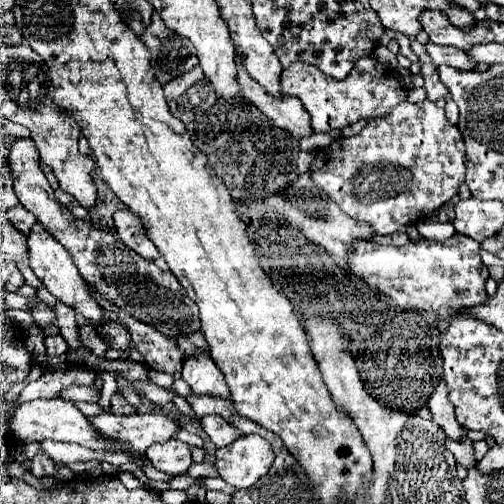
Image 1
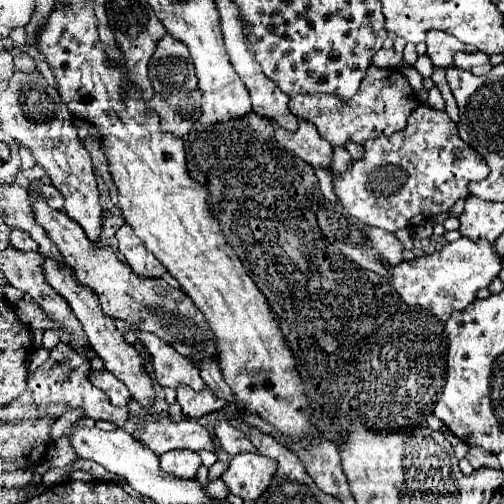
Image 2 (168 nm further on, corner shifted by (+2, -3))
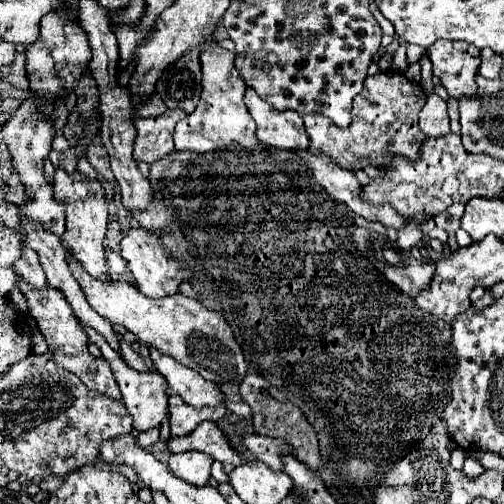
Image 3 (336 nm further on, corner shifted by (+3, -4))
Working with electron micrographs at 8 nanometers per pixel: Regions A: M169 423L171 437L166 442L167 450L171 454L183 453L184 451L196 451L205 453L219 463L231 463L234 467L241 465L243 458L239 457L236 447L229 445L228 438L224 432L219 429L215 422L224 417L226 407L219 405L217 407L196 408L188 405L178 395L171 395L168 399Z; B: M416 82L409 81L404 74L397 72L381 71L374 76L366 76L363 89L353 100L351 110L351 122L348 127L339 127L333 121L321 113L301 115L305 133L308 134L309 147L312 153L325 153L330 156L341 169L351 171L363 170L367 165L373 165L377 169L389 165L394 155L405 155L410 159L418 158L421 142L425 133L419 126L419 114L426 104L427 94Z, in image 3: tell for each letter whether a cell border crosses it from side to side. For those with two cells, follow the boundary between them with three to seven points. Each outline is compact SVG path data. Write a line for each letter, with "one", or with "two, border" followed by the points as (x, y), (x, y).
A: two, border (214, 422), (202, 420), (191, 432), (171, 436)
B: one

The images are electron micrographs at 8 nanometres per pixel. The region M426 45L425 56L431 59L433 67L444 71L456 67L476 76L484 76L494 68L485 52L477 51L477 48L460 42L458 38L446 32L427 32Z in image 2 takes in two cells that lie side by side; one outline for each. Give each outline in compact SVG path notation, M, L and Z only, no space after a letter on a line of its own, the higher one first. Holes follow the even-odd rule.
M431 30L426 34L426 55L431 59L433 67L440 68L444 71L455 68L455 53L465 52L474 53L477 48L470 47L458 38L440 30Z
M481 51L455 53L454 64L456 68L472 72L476 76L484 76L484 74L488 74L494 68L490 57Z

